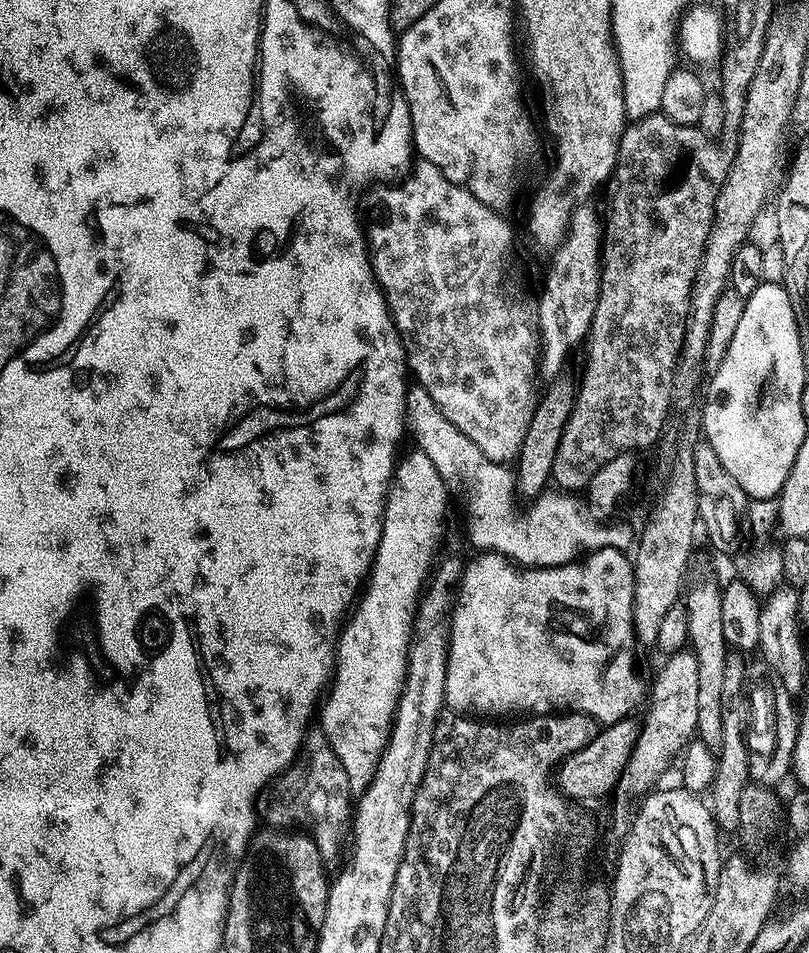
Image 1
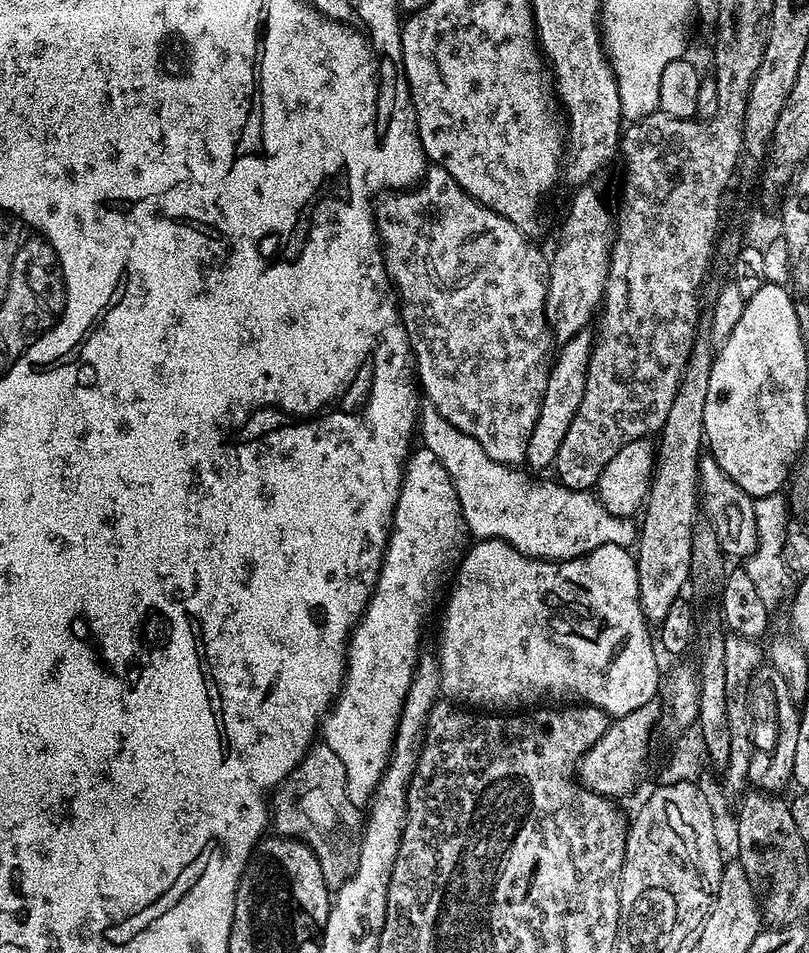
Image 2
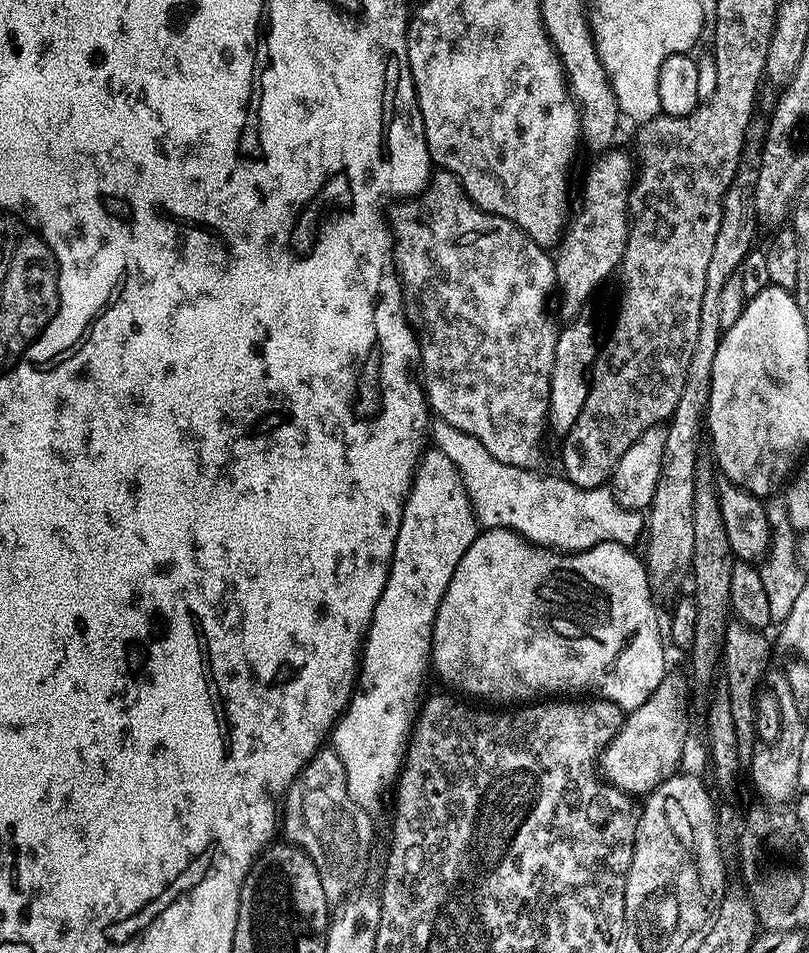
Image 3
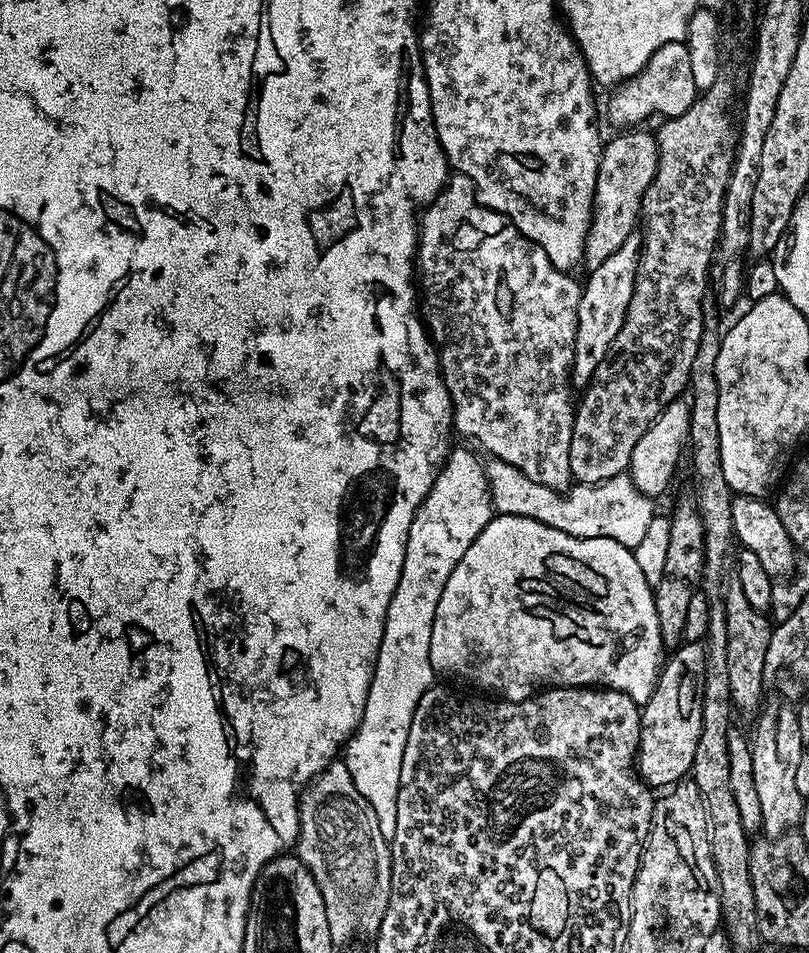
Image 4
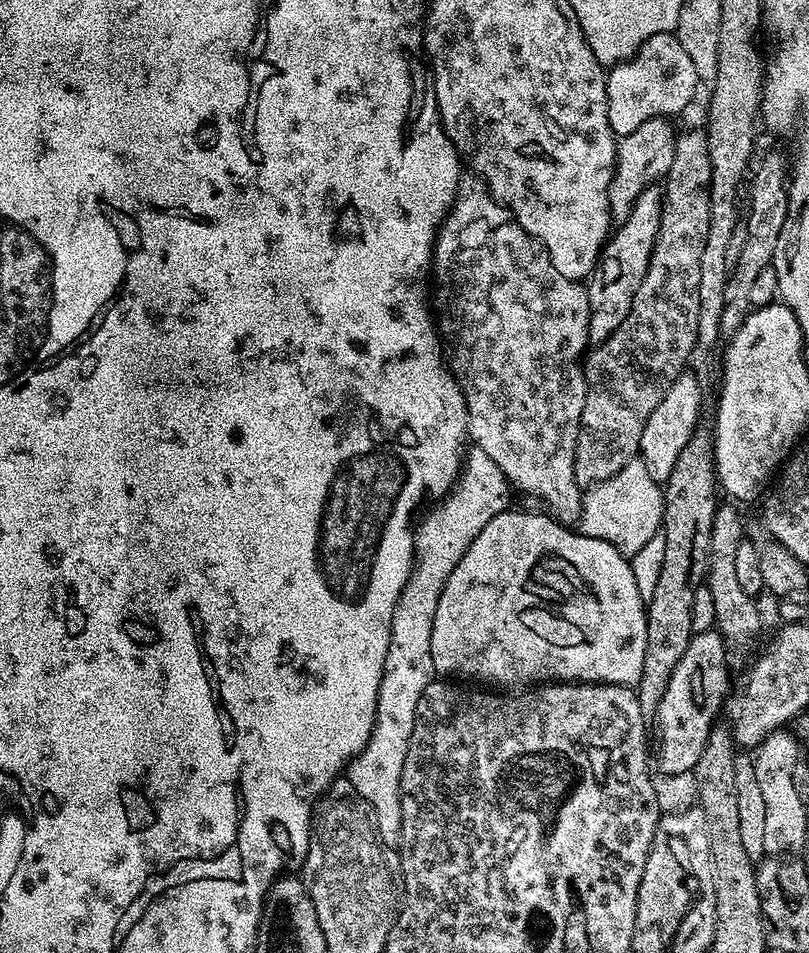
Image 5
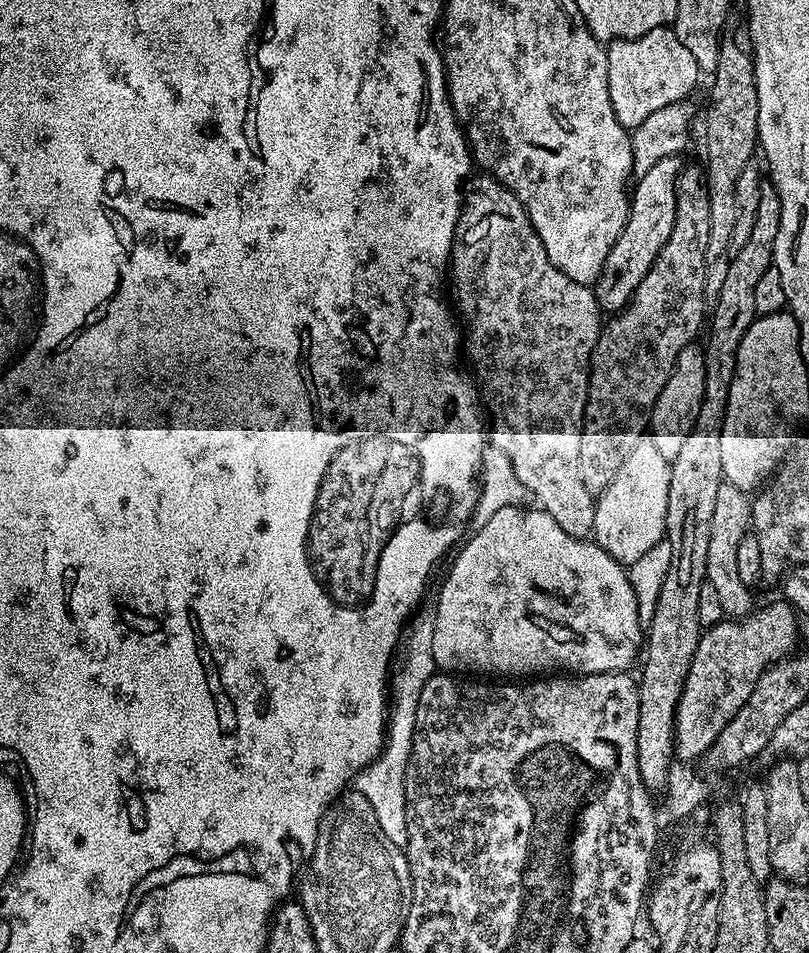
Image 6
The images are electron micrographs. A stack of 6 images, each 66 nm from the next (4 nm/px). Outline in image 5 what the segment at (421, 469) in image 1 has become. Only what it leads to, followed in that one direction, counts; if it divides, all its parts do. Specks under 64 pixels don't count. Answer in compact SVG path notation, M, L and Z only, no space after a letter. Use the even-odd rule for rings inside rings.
M472 446L462 460L463 468L451 492L424 521L414 528L416 558L410 578L396 604L392 619L390 646L384 659L384 673L380 679L376 721L370 734L370 742L353 758L346 769L346 778L358 790L370 806L374 806L374 818L378 818L378 834L382 842L393 846L402 838L402 762L406 762L406 750L410 746L410 734L414 734L414 718L418 710L418 698L422 690L430 686L436 676L434 658L430 658L430 634L434 630L434 610L438 610L438 598L446 586L446 578L454 574L454 566L462 562L462 554L470 550L470 542L482 534L486 522L498 514L509 511L514 495L498 462L486 454L486 450Z

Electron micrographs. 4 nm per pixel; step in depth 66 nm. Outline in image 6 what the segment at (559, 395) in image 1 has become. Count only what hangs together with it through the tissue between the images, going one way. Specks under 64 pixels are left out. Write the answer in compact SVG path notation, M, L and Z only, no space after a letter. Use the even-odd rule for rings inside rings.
M680 156L662 158L662 162L650 166L650 170L646 170L646 174L635 181L630 192L628 217L624 229L622 234L618 234L614 246L610 246L610 254L606 254L600 276L594 285L596 301L605 313L619 314L627 308L632 301L634 290L638 290L650 266L654 266L662 246L666 246L670 230L674 228L676 178L680 175L681 167Z

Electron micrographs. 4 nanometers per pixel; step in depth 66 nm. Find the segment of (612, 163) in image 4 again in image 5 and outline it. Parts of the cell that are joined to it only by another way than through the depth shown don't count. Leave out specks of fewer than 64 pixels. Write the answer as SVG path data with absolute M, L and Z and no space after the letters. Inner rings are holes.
M656 116L643 122L636 130L619 137L616 145L616 166L608 187L613 221L619 222L627 218L640 195L668 175L670 162L674 162L678 135L677 129L672 129L671 123L671 119Z

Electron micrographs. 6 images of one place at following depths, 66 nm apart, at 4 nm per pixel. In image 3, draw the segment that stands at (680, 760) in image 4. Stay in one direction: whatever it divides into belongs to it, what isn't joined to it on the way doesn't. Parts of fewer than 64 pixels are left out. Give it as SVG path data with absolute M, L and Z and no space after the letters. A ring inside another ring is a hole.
M669 671L662 682L658 682L654 694L650 694L642 706L627 713L624 727L604 749L602 757L603 775L613 787L640 798L677 775L684 743L688 740L688 700L690 704L689 677Z

